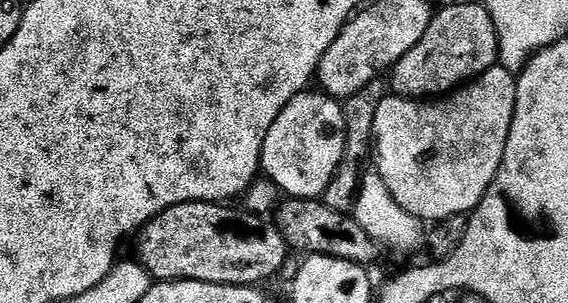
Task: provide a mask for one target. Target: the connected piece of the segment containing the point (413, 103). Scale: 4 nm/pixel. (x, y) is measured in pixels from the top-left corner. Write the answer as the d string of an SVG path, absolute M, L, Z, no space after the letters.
M495 66L441 98L387 94L376 110L372 156L375 161L378 159L376 171L384 178L384 186L388 186L398 205L423 222L446 222L452 216L473 212L500 170L508 134L512 130L517 89L515 73Z

